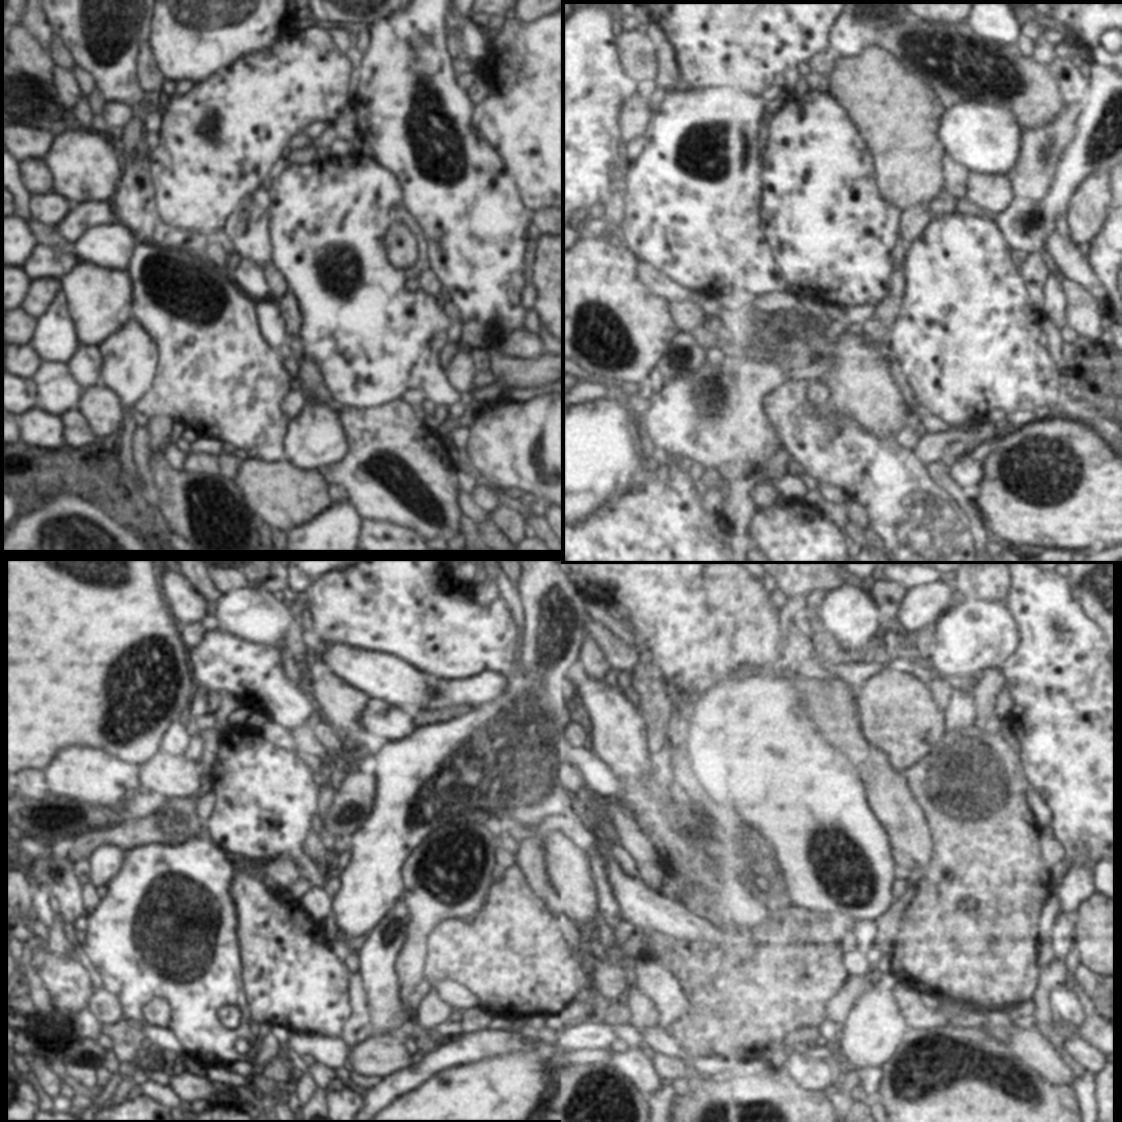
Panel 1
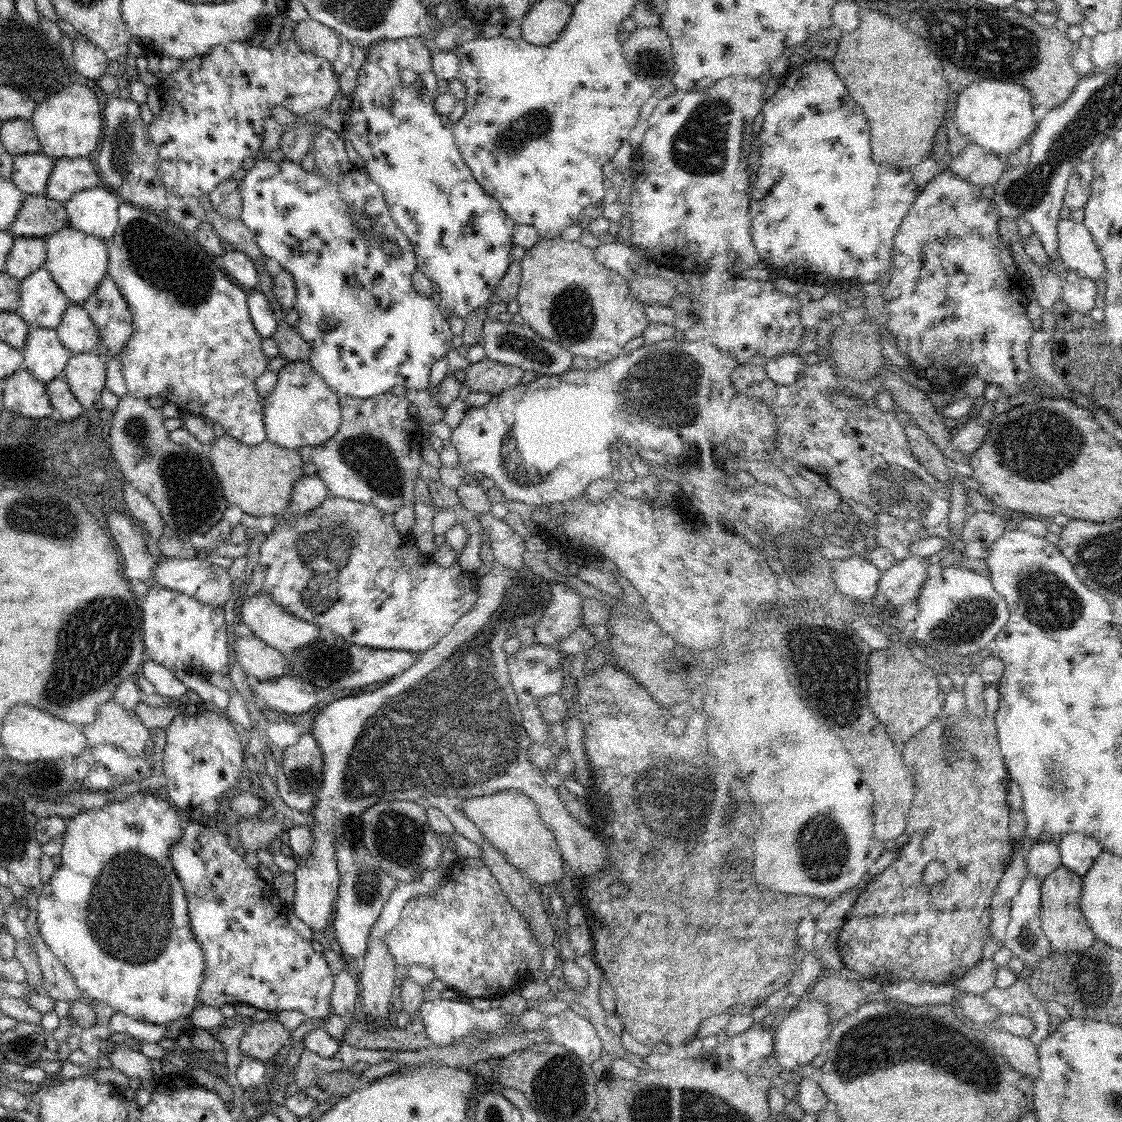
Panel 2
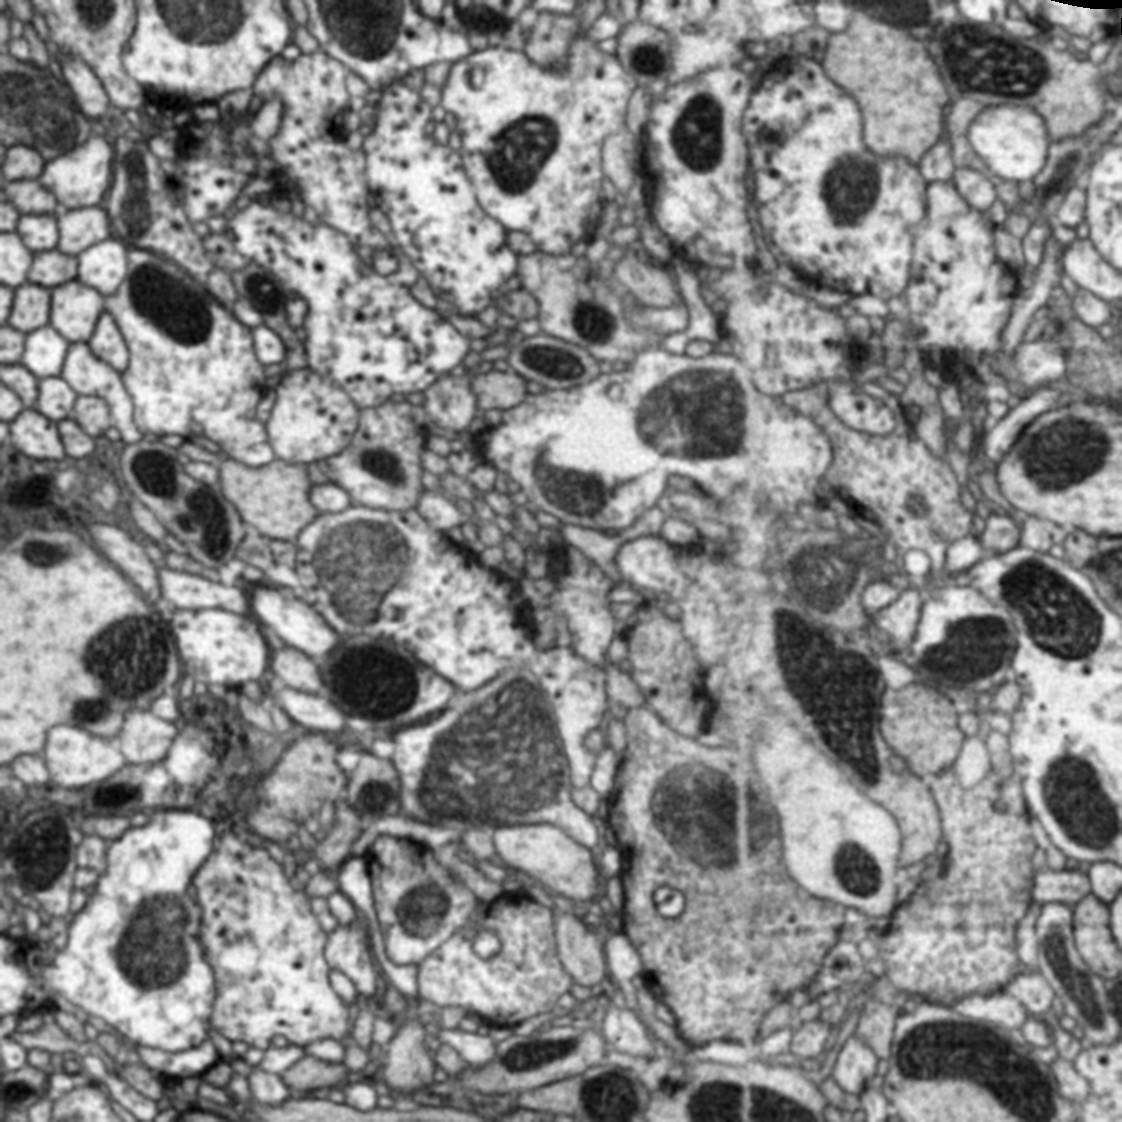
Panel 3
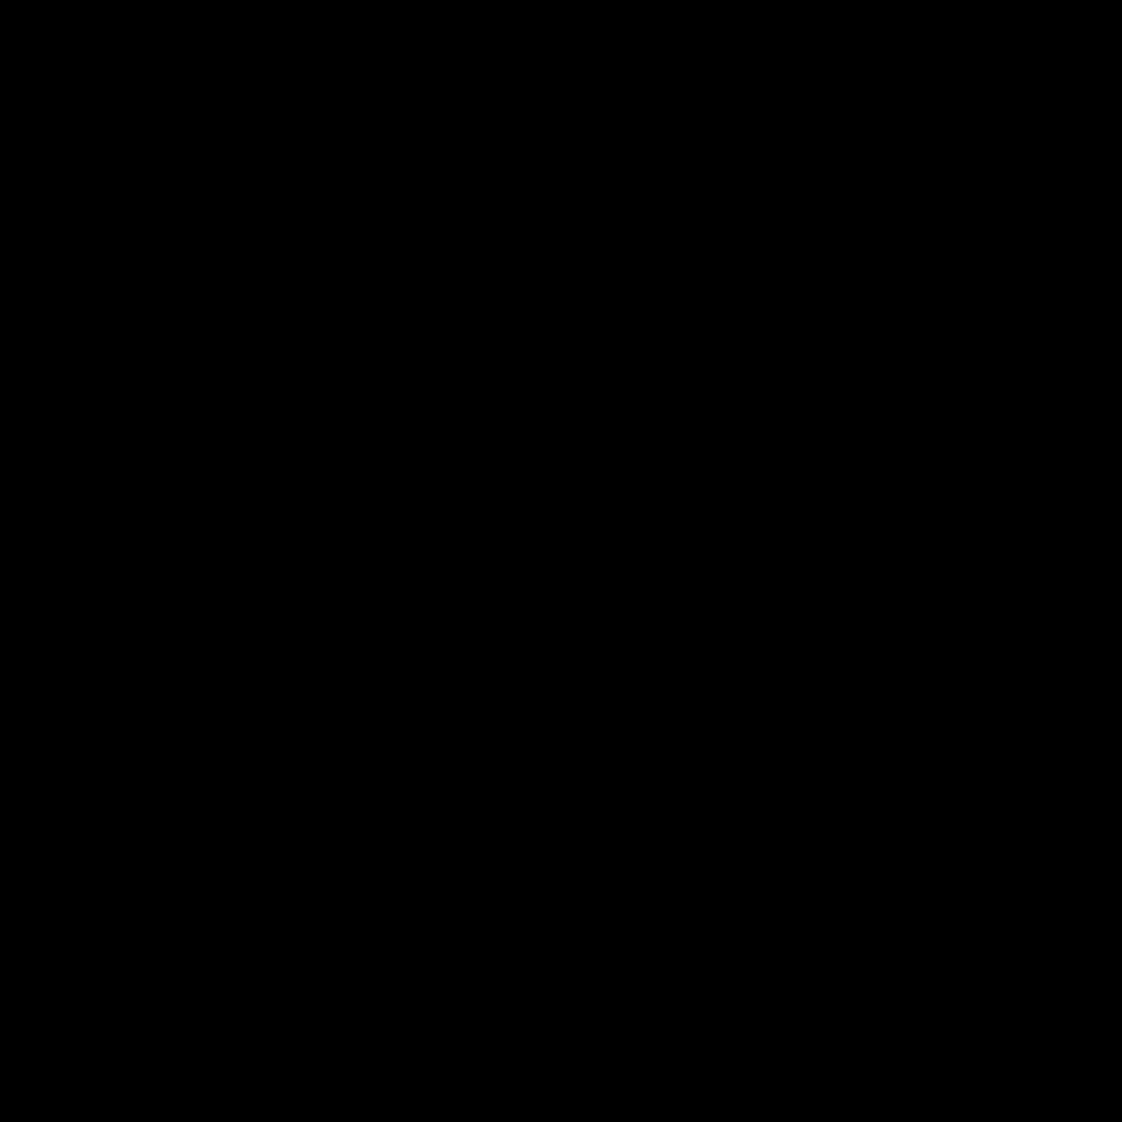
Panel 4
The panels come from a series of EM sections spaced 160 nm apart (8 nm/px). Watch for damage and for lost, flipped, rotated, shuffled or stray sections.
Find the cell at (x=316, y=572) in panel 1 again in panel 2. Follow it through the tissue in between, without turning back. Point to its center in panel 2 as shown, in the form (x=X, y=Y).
(x=308, y=492)

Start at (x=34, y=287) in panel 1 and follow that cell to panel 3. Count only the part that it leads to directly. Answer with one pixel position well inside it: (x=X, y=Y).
(x=30, y=311)

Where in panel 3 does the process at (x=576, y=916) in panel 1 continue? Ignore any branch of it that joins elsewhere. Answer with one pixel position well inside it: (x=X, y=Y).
(x=562, y=866)

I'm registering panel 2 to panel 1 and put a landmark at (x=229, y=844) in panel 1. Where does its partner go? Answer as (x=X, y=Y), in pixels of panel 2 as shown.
(x=181, y=819)

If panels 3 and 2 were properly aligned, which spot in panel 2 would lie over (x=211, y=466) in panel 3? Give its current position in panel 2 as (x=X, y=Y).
(x=203, y=438)

